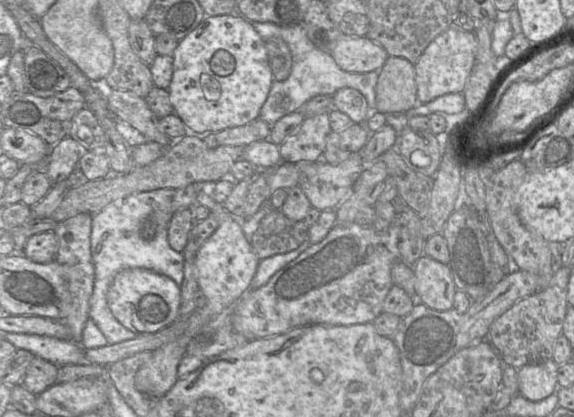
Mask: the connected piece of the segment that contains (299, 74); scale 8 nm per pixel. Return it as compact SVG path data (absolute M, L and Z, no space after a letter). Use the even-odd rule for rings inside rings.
M245 19L253 25L264 41L271 38L282 39L287 44L292 55L291 73L284 81L273 81L268 97L260 111L259 118L261 120L272 126L285 115L298 111L309 99L318 95L333 96L342 88L358 90L366 98L370 110L376 111L375 87L379 71L367 73L343 71L336 64L330 53L318 49L309 40L304 27L300 24L293 27L281 27L273 23L259 23Z

